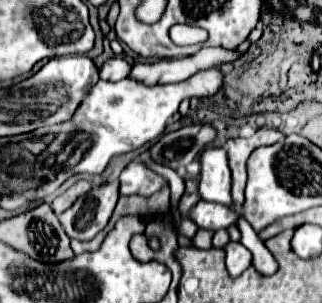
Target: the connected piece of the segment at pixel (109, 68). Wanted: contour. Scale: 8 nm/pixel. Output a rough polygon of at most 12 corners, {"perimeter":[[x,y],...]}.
{"perimeter":[[113,57],[101,67],[101,79],[119,81],[129,75],[125,59]]}

